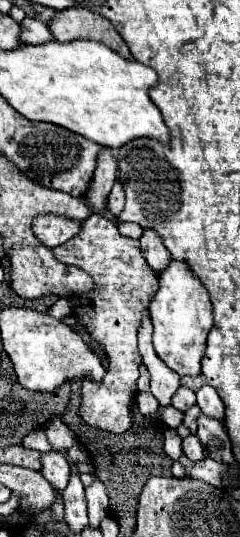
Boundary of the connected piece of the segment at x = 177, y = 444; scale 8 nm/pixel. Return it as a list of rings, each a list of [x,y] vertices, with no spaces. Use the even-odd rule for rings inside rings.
[[[163,425],[164,429],[164,452],[172,458],[178,460],[182,456],[182,438],[176,434],[174,428]]]

